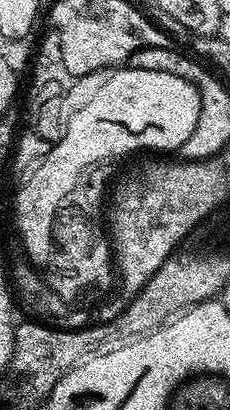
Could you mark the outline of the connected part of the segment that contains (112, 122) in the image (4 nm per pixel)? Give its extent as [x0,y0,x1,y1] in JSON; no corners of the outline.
[22,67,200,201]

